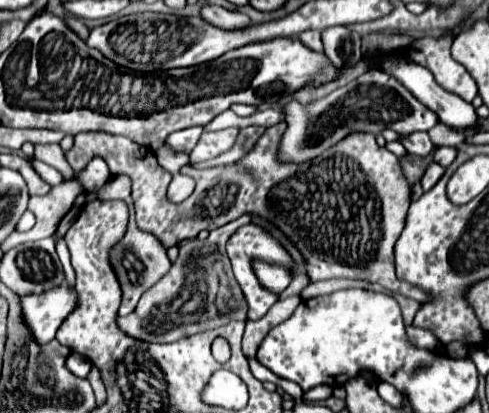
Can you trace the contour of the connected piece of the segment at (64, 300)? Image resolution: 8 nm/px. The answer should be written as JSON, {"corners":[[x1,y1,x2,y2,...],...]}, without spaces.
{"corners":[[56,287,42,295,26,295,20,299,20,313,36,343,44,345,54,339,60,323,76,307,76,293,68,287]]}

